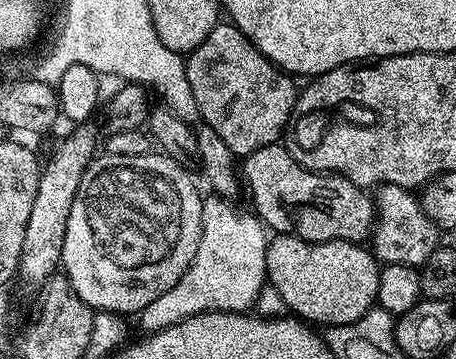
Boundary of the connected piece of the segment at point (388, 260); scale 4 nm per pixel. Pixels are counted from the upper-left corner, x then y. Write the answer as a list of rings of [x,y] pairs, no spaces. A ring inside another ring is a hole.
[[[396,184],[378,185],[373,192],[373,205],[375,221],[369,244],[380,265],[404,264],[410,268],[422,266],[436,248],[440,247],[440,229],[436,228],[433,221],[423,212],[414,191]]]

